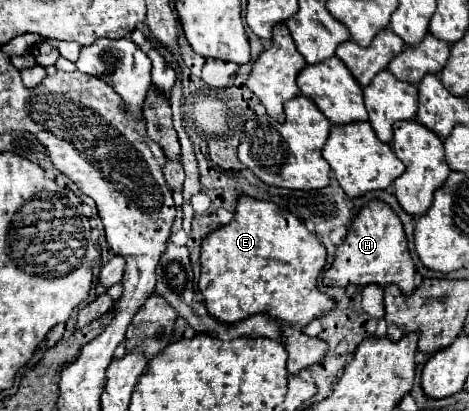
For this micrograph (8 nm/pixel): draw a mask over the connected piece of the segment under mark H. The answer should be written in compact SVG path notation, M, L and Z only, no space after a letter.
M372 200L360 208L356 218L352 220L344 242L336 248L334 262L330 270L324 274L324 282L332 286L366 286L370 282L388 286L396 284L404 294L414 290L414 262L408 250L408 240L402 230L402 222L398 214L386 202Z

